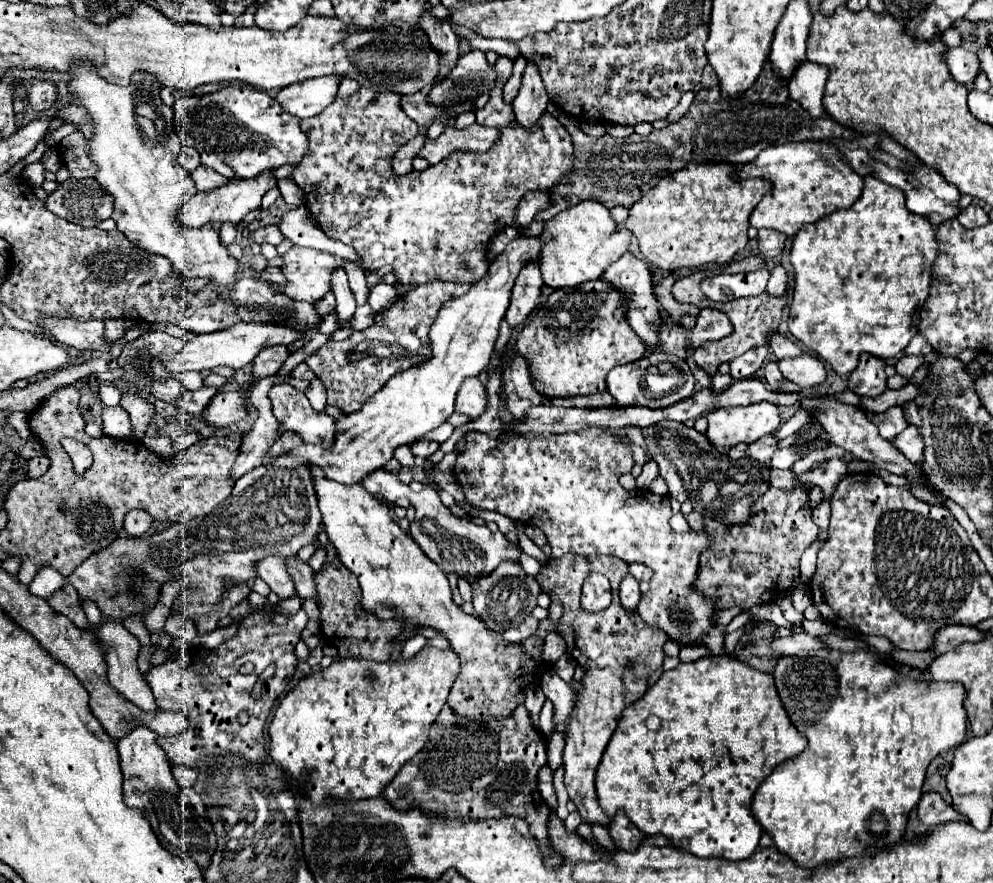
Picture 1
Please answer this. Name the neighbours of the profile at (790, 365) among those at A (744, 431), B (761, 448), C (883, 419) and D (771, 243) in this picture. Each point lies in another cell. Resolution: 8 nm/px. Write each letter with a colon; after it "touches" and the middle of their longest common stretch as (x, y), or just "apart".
A: apart
B: apart
C: apart
D: apart

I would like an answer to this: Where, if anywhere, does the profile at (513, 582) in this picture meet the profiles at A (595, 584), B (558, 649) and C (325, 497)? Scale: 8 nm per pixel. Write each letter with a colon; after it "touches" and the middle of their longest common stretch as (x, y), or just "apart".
A: apart
B: apart
C: touches (487, 626)

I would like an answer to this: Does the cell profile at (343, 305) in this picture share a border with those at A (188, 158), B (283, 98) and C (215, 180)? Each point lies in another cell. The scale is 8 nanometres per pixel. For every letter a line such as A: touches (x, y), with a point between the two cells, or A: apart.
A: apart
B: apart
C: apart

